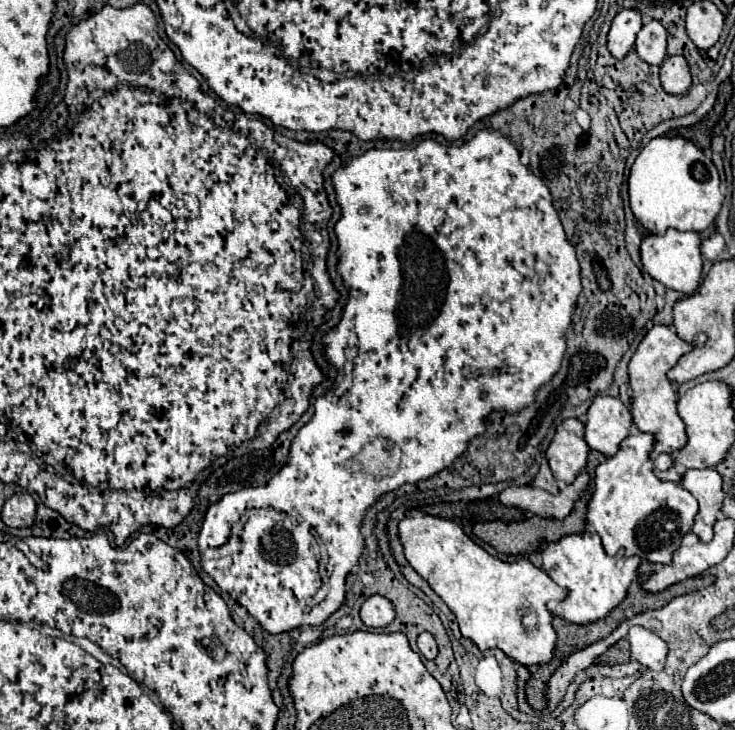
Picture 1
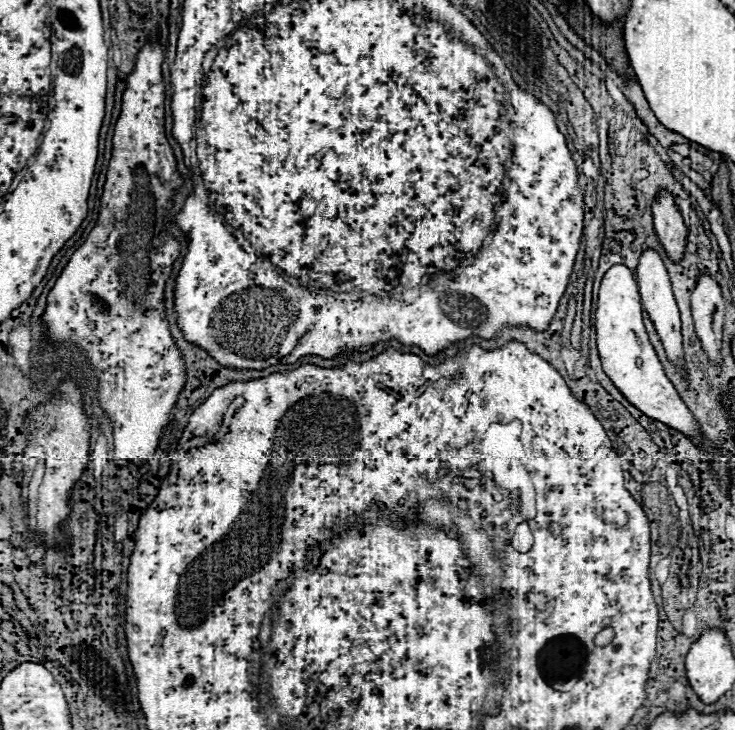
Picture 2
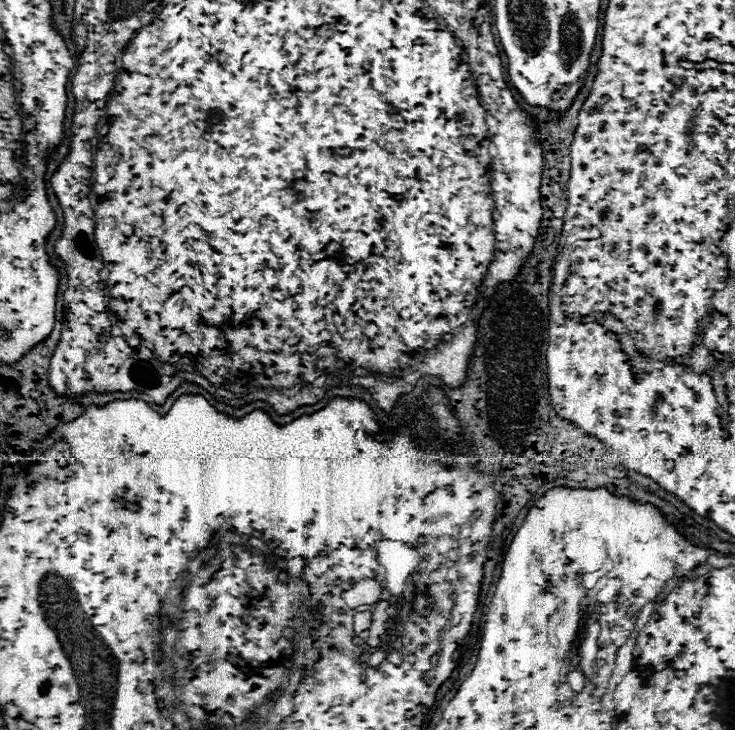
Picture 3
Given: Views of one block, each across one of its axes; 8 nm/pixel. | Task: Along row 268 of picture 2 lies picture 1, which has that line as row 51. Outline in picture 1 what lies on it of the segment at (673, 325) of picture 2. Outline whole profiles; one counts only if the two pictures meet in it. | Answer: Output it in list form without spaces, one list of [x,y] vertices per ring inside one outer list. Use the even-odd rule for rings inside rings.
[[[652,20],[650,24],[642,26],[634,46],[638,56],[650,66],[662,66],[666,58],[666,36],[666,28],[662,28],[658,20]]]

